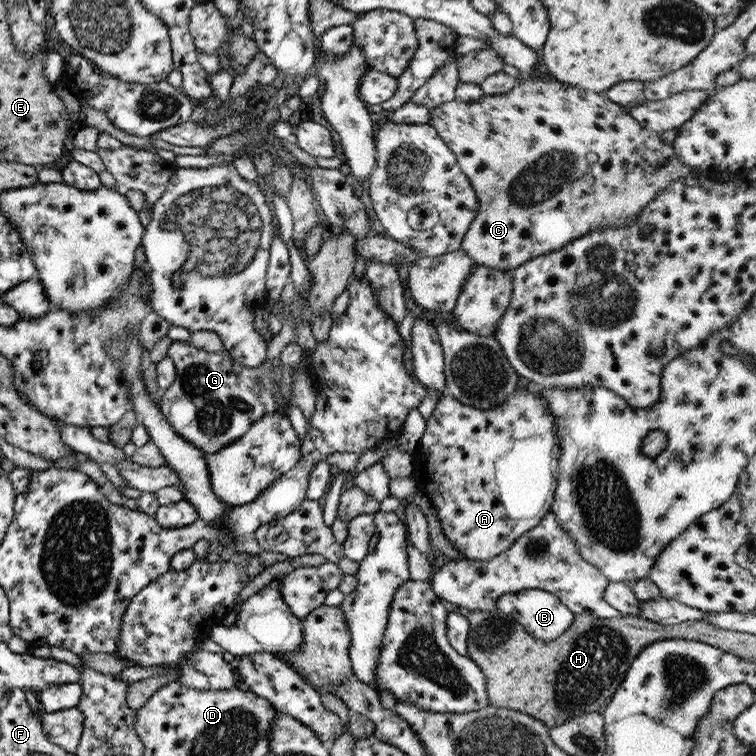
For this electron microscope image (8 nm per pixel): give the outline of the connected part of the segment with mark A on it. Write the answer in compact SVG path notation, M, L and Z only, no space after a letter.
M523 382L489 409L464 405L451 395L441 395L425 422L419 445L412 454L410 478L427 494L445 538L463 559L487 561L508 550L521 534L533 529L553 503L559 458L555 417L543 395Z

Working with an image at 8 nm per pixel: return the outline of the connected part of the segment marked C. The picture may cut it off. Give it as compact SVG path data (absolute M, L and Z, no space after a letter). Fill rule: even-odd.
M519 74L515 79L515 85L503 94L483 95L482 98L471 102L463 102L453 98L439 106L434 106L429 111L429 118L426 123L435 128L436 136L441 138L447 148L454 154L459 169L467 177L469 185L471 185L471 189L473 189L477 197L478 209L475 218L471 220L467 232L463 234L459 249L477 265L493 268L493 270L510 272L517 266L521 266L523 262L531 260L531 258L555 252L555 250L567 246L569 241L581 238L581 236L585 236L585 234L589 234L593 230L599 230L599 228L605 228L605 230L607 228L629 228L637 220L643 206L647 206L671 182L695 176L697 172L701 171L696 167L685 165L683 161L679 161L677 153L673 151L672 144L664 142L660 138L660 134L656 134L655 131L651 131L647 127L643 127L641 123L637 123L629 115L629 112L623 111L621 106L611 102L605 94L580 89L556 81L549 76L542 79L542 76L528 77ZM539 212L543 212L543 224L531 224L531 216L539 214Z

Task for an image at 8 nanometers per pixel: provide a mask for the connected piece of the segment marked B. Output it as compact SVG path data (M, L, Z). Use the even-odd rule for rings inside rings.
M525 589L503 593L495 599L495 606L497 611L517 622L531 637L545 641L559 637L573 623L573 612L554 594L545 590Z

